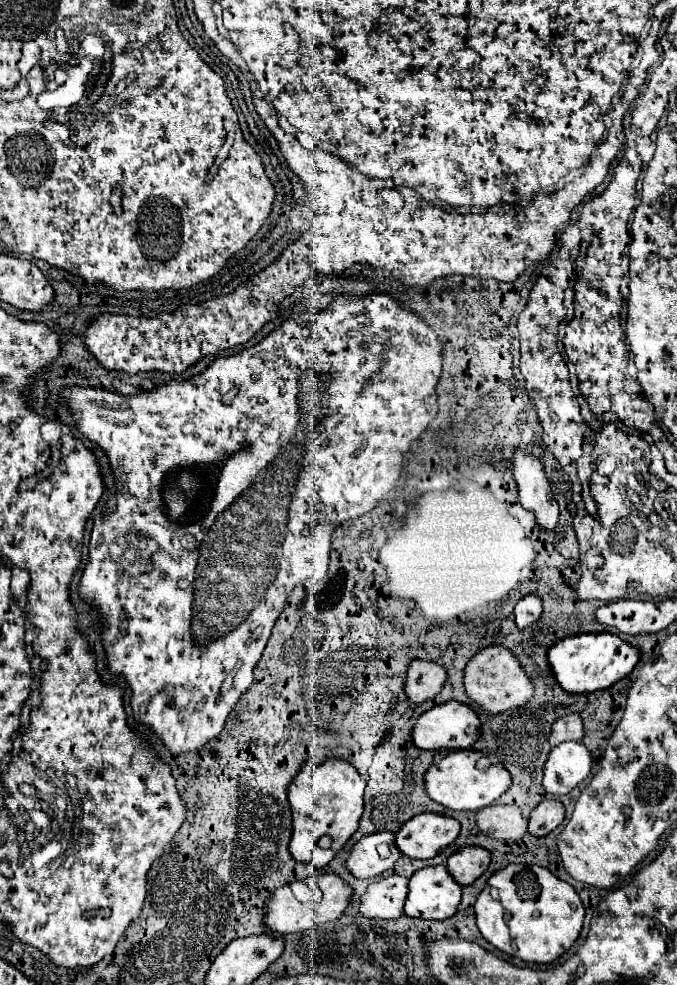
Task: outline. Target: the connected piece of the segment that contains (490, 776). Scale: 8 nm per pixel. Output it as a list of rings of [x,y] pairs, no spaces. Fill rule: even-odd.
[[[452,750],[448,752],[442,760],[434,762],[428,768],[428,776],[426,776],[426,792],[428,796],[452,810],[480,810],[484,806],[490,806],[492,802],[496,802],[512,784],[512,774],[500,764],[500,758],[496,754],[490,754],[492,766],[486,772],[480,772],[476,768],[476,760],[478,760],[476,750]]]

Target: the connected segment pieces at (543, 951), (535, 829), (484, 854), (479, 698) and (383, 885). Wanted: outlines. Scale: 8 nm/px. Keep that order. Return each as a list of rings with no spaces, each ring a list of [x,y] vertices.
[[[508,864],[496,872],[478,896],[474,912],[480,934],[492,946],[536,964],[548,964],[562,956],[576,942],[584,922],[584,906],[576,890],[534,864]]]
[[[544,800],[532,810],[528,818],[530,822],[528,832],[532,836],[546,836],[552,830],[556,830],[562,820],[564,820],[564,804],[560,800]]]
[[[464,846],[448,858],[446,868],[460,886],[472,884],[490,864],[490,852],[480,846]]]
[[[486,646],[482,648],[464,668],[464,688],[470,700],[478,702],[488,714],[498,714],[510,708],[518,708],[530,700],[534,694],[534,684],[520,664],[520,660],[512,654],[512,650],[504,646]]]
[[[392,874],[368,886],[360,898],[360,914],[366,918],[400,918],[408,894],[408,878]]]

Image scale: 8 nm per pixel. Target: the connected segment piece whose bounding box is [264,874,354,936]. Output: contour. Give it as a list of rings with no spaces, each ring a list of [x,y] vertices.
[[[324,874],[324,876],[312,876],[310,880],[304,880],[310,888],[318,890],[318,898],[310,900],[310,902],[302,902],[294,896],[294,892],[290,890],[290,886],[286,884],[284,888],[278,888],[268,902],[268,910],[264,916],[266,926],[272,930],[272,936],[282,936],[286,932],[304,932],[316,924],[328,922],[328,920],[338,920],[344,910],[352,904],[352,886],[346,884],[340,876],[336,874]]]

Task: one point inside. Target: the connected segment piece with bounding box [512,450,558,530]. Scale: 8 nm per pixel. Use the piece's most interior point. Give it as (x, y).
(534, 493)

